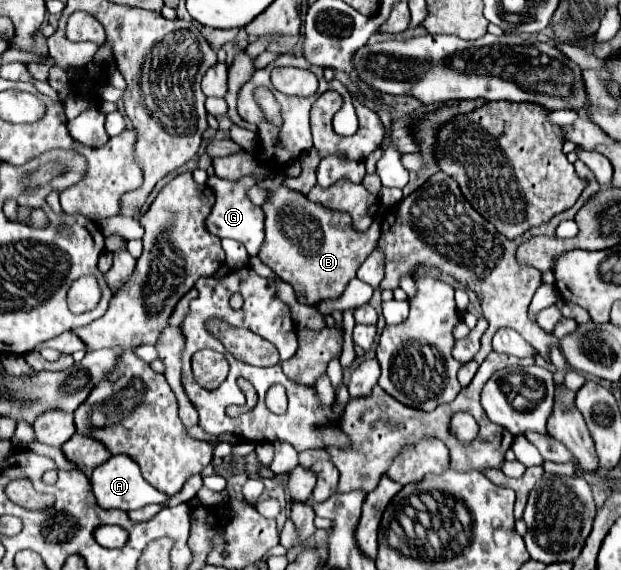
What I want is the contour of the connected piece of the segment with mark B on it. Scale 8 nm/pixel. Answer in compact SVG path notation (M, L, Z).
M247 152L215 158L213 168L219 178L231 182L241 180L243 176L253 176L257 186L267 192L267 200L261 206L265 212L265 242L259 260L293 286L301 304L319 306L325 300L339 298L349 280L355 278L359 264L377 246L379 222L373 222L369 230L359 232L347 212L337 212L311 202L305 194L285 186L283 172L263 166Z

